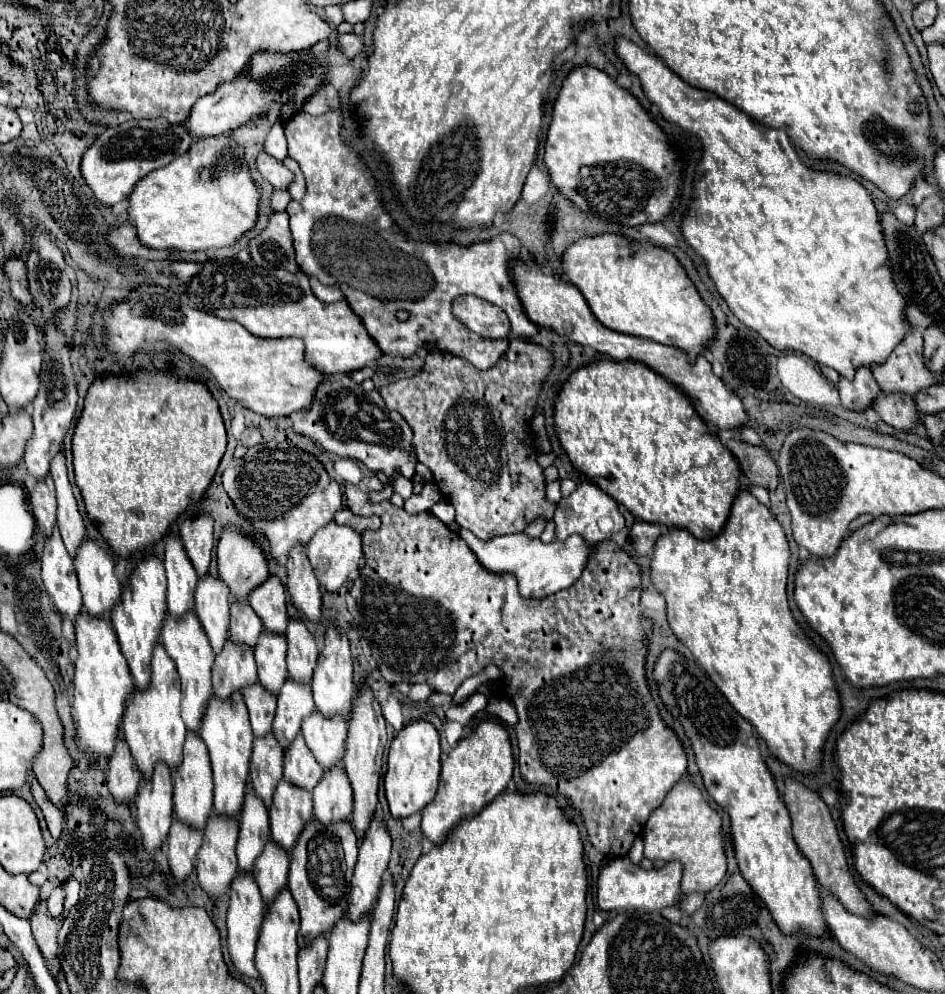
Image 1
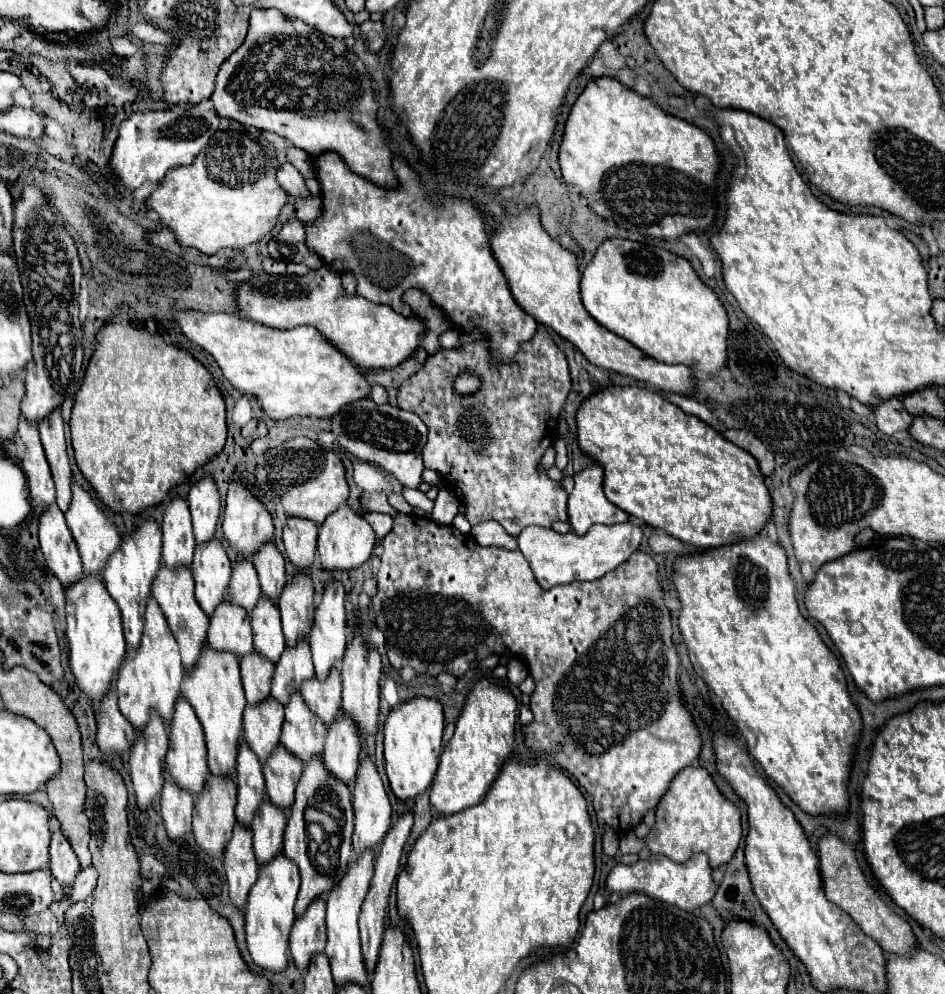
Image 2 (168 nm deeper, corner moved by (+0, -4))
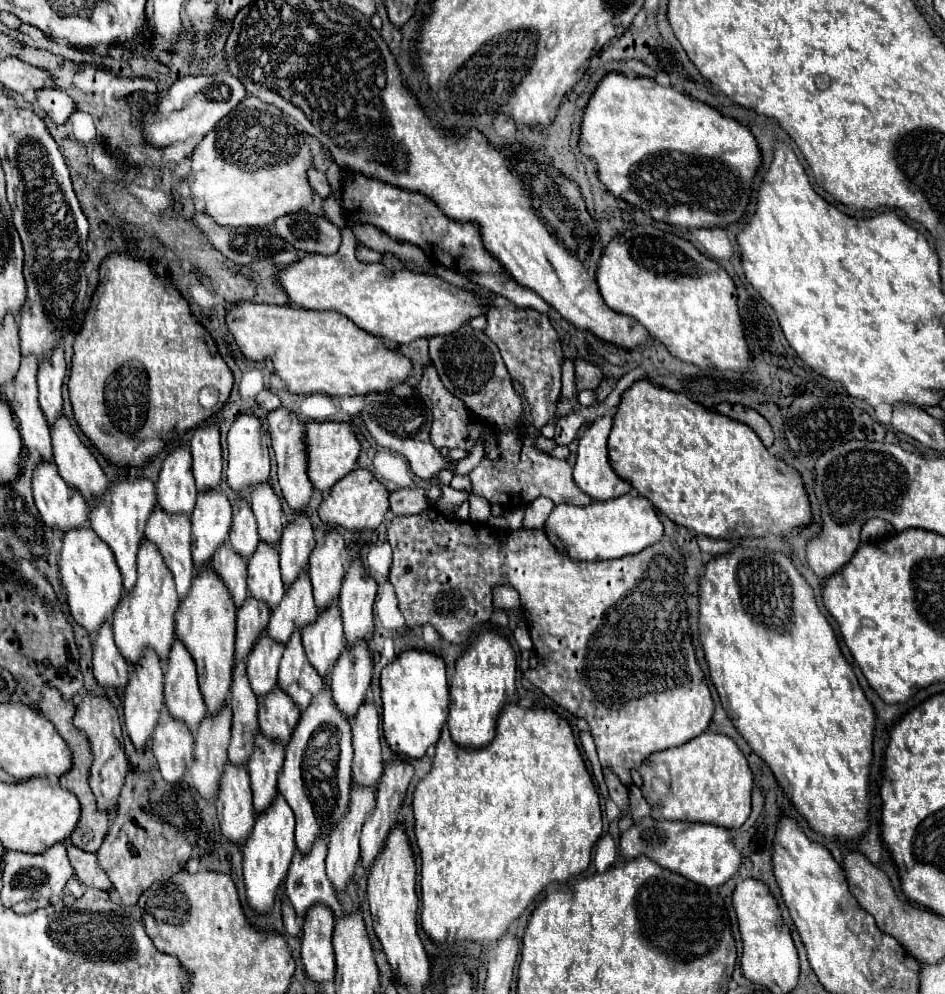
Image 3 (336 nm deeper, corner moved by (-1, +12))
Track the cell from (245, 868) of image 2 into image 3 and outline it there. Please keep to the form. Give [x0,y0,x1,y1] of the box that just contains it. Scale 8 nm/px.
[216,760,254,844]

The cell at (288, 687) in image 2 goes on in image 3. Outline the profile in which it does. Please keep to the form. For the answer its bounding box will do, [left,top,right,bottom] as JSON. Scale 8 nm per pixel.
[268,572,316,644]

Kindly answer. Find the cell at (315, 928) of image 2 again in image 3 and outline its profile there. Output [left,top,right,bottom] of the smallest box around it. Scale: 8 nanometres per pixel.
[286,836,342,918]

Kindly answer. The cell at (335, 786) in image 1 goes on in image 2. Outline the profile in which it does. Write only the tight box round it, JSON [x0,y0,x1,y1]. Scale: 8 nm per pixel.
[323,714,361,788]

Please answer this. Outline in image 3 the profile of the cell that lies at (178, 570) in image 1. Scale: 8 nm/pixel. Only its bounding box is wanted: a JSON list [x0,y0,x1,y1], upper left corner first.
[156,446,196,514]

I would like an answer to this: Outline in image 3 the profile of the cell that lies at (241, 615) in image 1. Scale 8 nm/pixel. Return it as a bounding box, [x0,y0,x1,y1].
[228,498,258,560]

